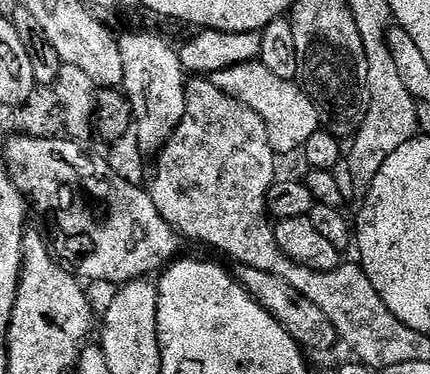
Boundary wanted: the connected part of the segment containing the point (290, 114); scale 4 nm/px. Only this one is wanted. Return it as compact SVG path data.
M260 61L243 63L220 71L214 77L214 82L227 95L254 109L254 113L262 117L272 147L281 156L288 155L291 151L299 152L306 145L306 141L310 141L310 137L314 137L314 133L321 130L322 115L311 94L305 88L303 91L299 82L276 77Z

